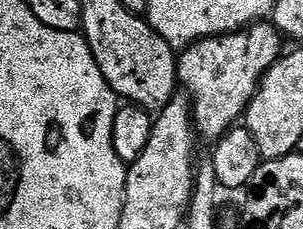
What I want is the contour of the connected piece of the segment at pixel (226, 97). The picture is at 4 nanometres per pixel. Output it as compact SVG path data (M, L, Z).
M256 23L238 33L223 37L207 37L197 41L178 54L178 84L185 88L191 99L191 115L195 132L208 143L214 143L244 116L247 105L255 98L259 82L284 56L284 38L279 36L274 25Z

